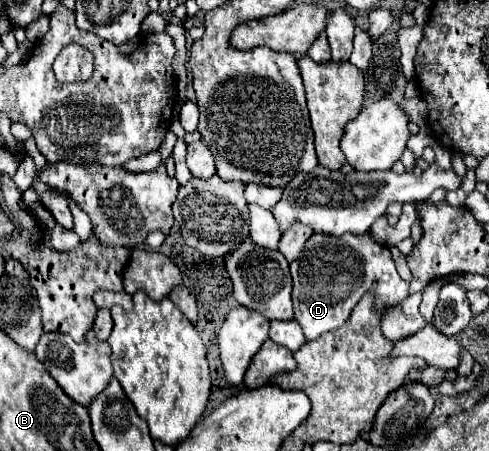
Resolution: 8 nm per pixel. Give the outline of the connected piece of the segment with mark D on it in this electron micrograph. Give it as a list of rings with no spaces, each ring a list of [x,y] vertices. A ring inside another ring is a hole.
[[[313,234],[301,252],[301,258],[291,264],[293,276],[293,310],[295,320],[301,324],[305,340],[315,340],[325,332],[337,330],[345,324],[351,310],[359,302],[359,298],[371,290],[373,282],[377,282],[375,290],[375,308],[383,312],[387,304],[399,302],[409,296],[409,284],[401,280],[395,270],[395,262],[387,246],[377,244],[371,234],[345,234],[345,236],[325,236]]]

